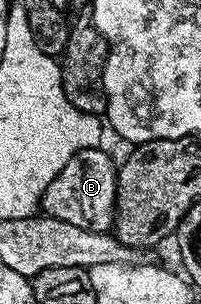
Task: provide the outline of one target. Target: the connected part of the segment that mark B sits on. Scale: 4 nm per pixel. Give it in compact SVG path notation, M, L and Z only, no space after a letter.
M104 148L84 149L76 153L63 171L45 188L43 209L46 214L75 223L75 227L104 233L112 226L113 207L117 203L118 166L104 153Z

